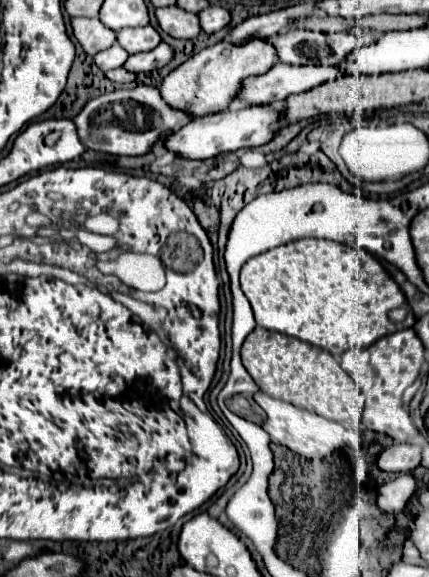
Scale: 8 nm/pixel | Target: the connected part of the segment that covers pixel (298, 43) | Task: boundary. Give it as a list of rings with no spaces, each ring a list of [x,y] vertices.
[[[290,28],[274,38],[266,38],[266,42],[270,42],[278,54],[278,60],[284,62],[284,64],[314,64],[314,66],[336,66],[340,64],[346,54],[358,46],[364,46],[364,44],[372,44],[376,38],[374,34],[366,34],[364,38],[360,36],[352,36],[352,34],[346,34],[346,32],[336,32],[336,34],[322,34],[322,32],[310,32],[310,30],[296,30],[296,28]]]

